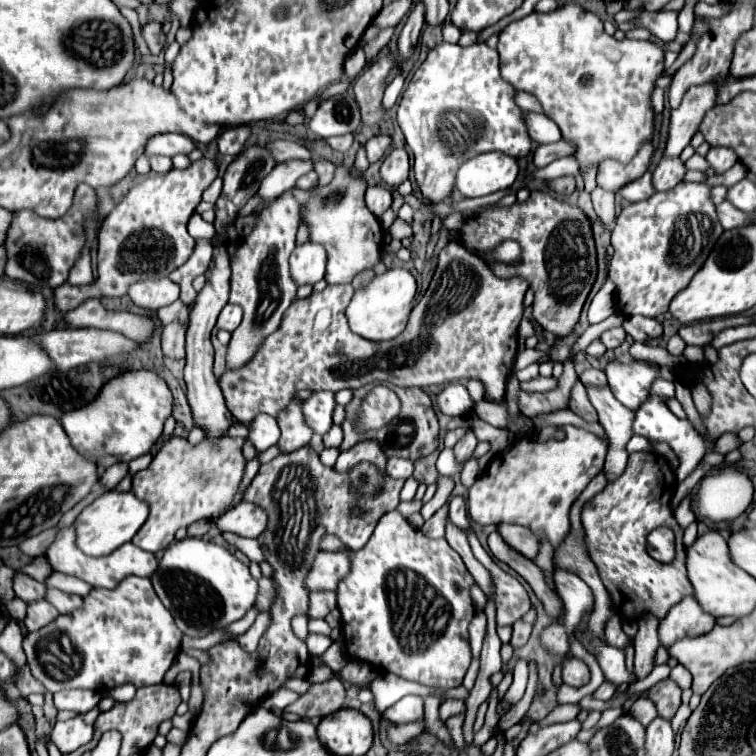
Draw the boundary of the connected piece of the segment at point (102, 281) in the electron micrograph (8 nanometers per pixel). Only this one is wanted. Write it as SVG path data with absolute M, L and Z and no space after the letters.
M203 158L203 160L193 162L193 166L189 166L187 170L173 168L167 174L151 174L141 184L131 188L129 194L105 218L103 228L100 228L97 248L97 282L91 284L91 286L81 286L81 288L71 286L71 284L63 284L63 286L55 288L53 290L55 308L59 312L67 312L67 310L73 310L75 306L79 306L83 300L87 300L91 296L101 296L101 294L103 296L125 296L131 284L147 280L147 278L165 278L175 268L185 264L187 258L193 254L193 248L195 248L195 240L187 232L187 220L195 212L203 190L215 180L215 176L217 176L215 162Z

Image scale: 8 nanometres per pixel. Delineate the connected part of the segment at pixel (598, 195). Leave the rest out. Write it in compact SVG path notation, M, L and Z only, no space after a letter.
M595 188L591 194L591 200L593 200L593 208L595 208L599 220L607 228L615 220L615 196L607 194L607 190Z

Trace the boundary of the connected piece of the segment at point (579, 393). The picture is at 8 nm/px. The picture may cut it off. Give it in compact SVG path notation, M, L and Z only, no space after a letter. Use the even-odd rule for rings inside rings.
M575 382L573 390L571 390L571 400L569 400L569 408L579 414L583 420L597 420L597 412L593 408L593 404L589 402L587 390L581 382Z

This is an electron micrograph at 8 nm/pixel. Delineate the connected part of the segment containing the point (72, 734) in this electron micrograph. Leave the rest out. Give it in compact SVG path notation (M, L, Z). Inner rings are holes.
M77 716L73 720L57 722L51 732L51 742L59 748L61 754L69 754L77 750L79 746L87 744L93 738L93 726L83 722L83 716Z

